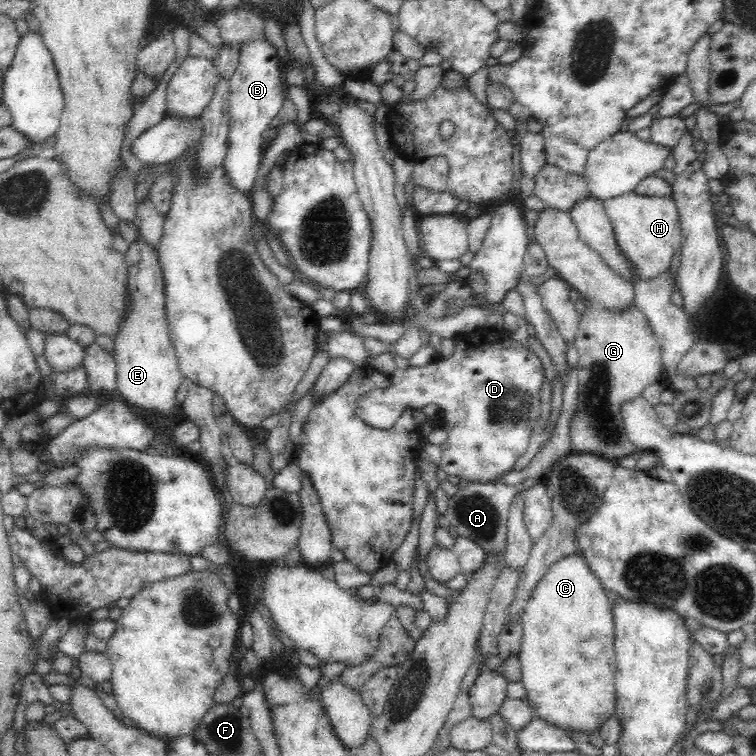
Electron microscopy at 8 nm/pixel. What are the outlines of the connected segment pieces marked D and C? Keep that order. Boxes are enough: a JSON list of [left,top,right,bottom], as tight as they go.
[[356,344,544,483],[519,554,615,736]]

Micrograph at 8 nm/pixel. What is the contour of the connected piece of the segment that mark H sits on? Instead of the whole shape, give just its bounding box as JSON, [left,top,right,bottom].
[603,191,683,280]

